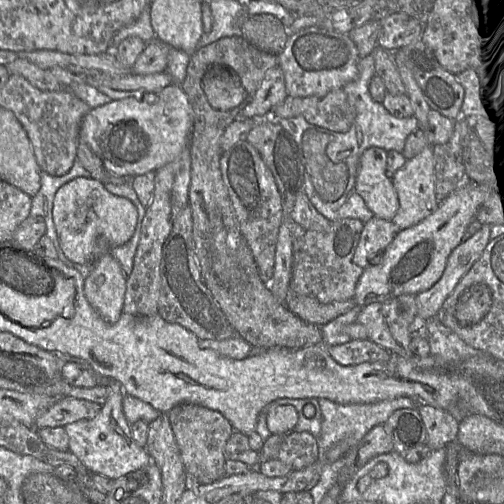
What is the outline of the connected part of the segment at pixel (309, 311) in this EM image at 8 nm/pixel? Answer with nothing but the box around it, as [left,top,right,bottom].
[285,290,356,326]

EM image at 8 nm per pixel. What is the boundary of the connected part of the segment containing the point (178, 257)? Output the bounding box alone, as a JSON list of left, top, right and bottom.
[157,205,237,340]

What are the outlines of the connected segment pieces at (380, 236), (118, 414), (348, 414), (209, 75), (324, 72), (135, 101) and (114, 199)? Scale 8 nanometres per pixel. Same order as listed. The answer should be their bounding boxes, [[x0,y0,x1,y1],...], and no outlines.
[[353,216,398,269],[64,381,152,480],[318,395,418,459],[202,65,245,110],[277,26,360,98],[80,84,193,178],[52,177,138,264]]

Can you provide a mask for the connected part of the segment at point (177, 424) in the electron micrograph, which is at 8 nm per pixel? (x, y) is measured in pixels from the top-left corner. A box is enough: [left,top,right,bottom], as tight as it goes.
[167,403,233,484]

